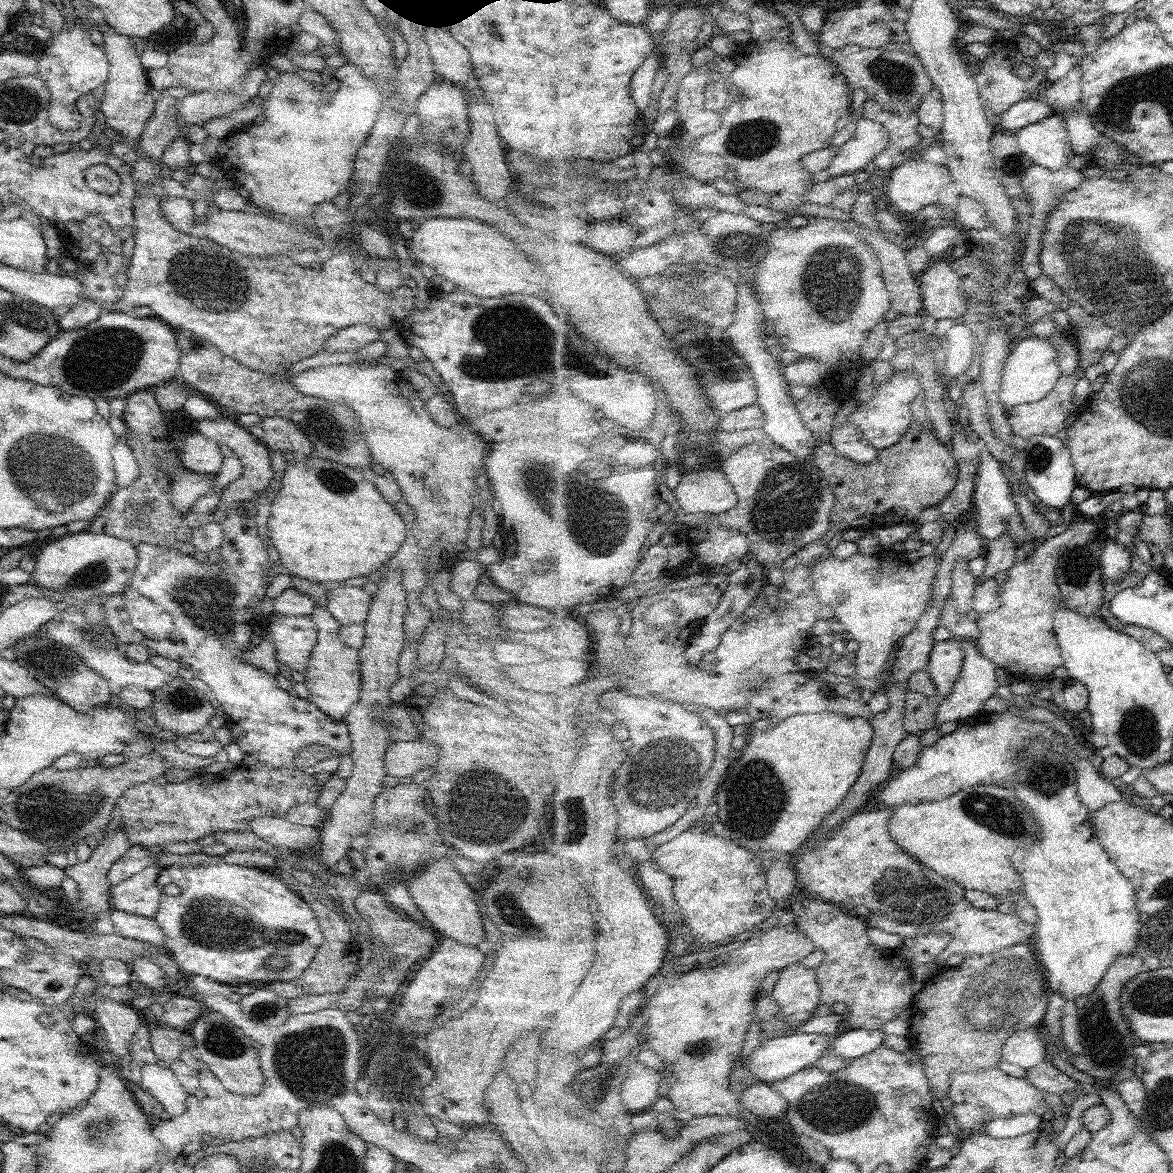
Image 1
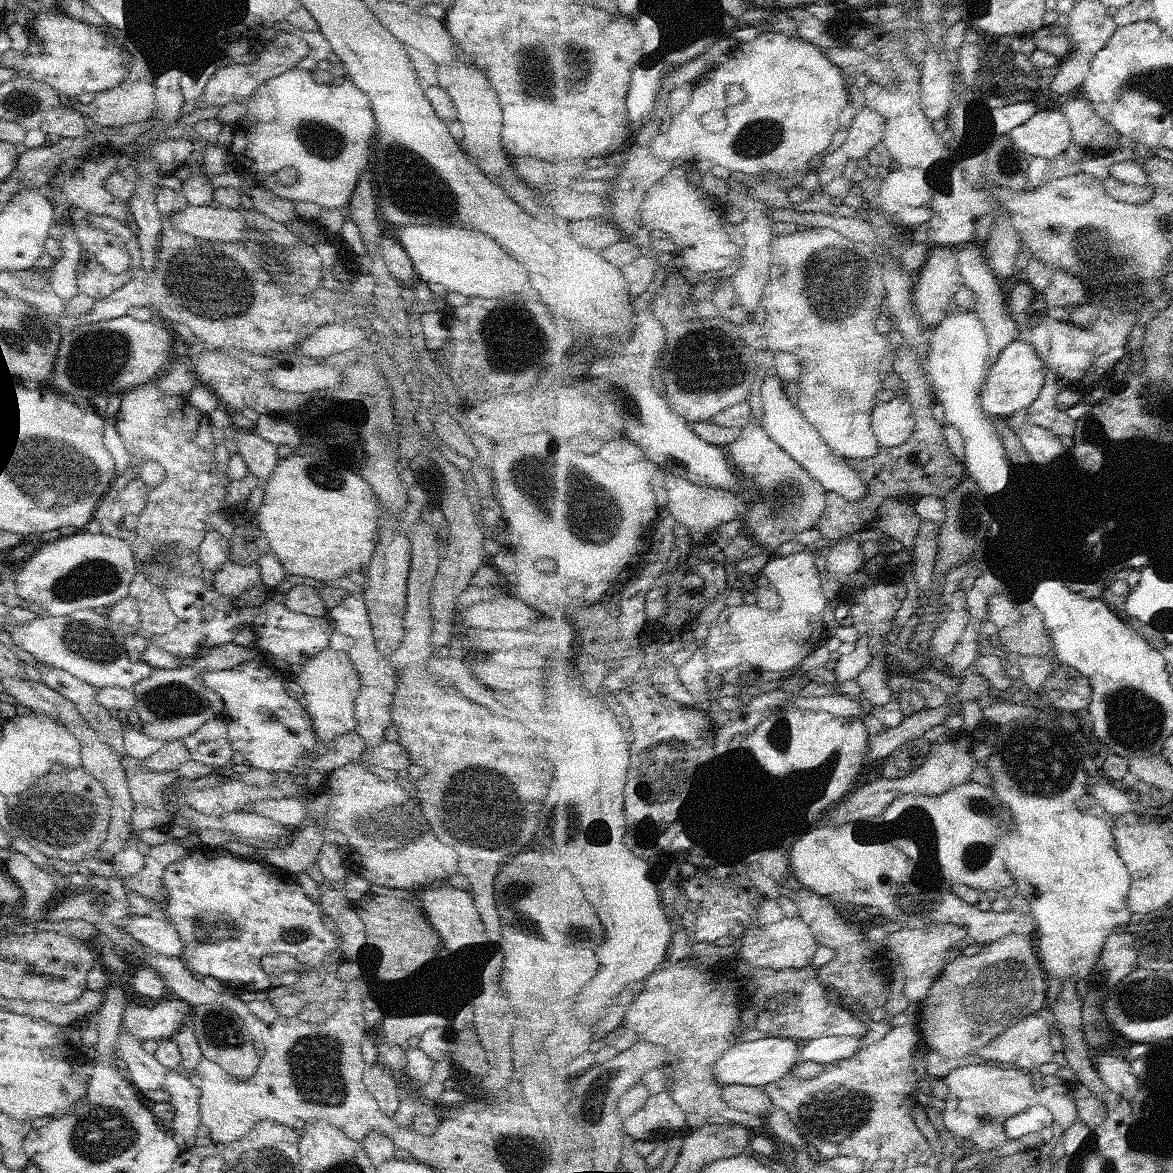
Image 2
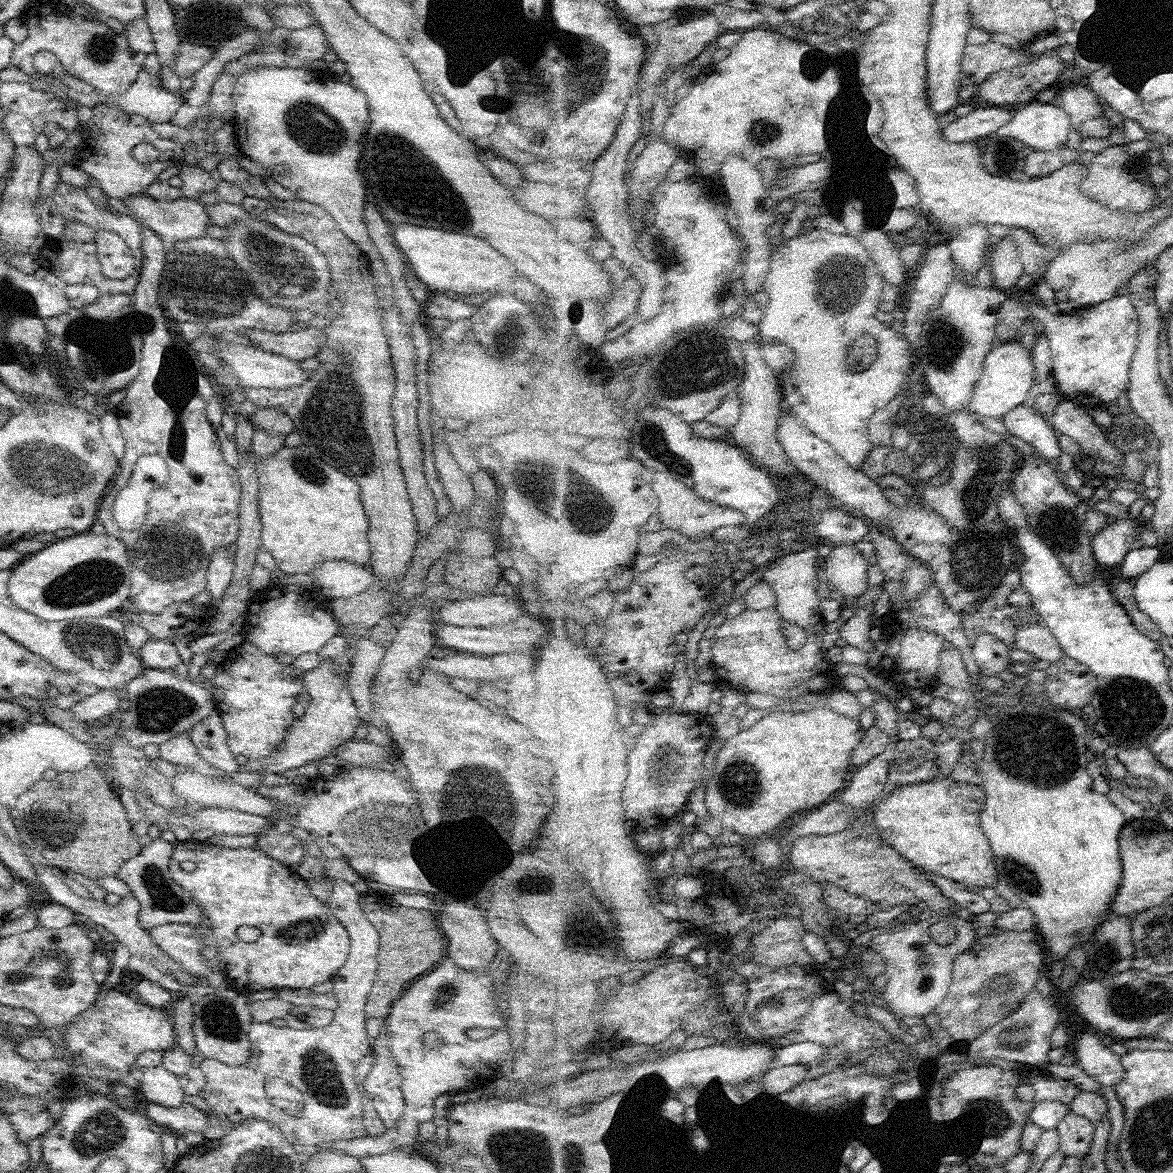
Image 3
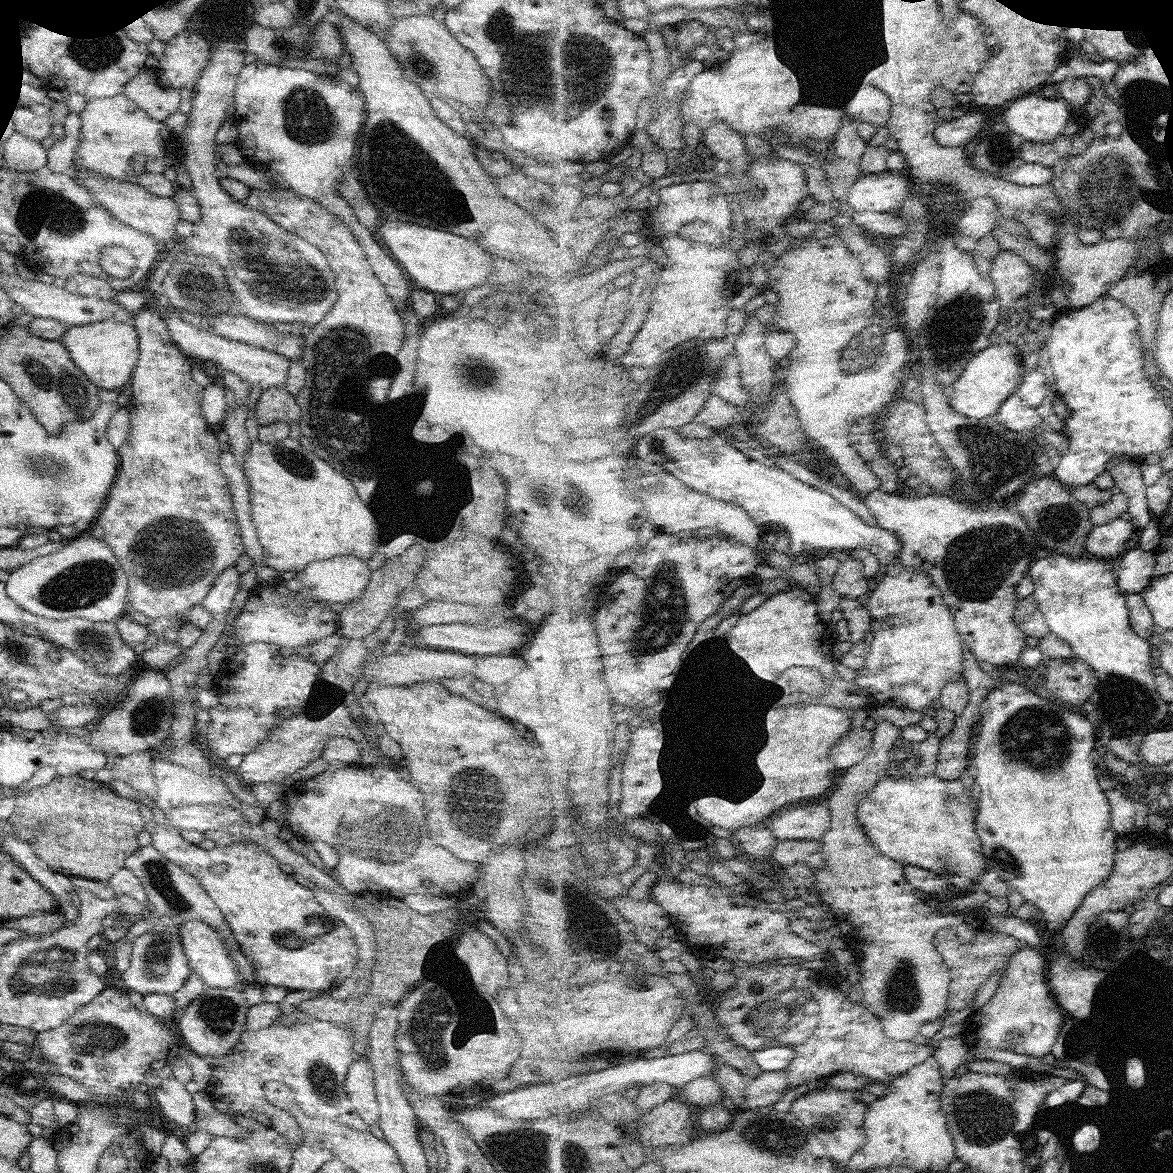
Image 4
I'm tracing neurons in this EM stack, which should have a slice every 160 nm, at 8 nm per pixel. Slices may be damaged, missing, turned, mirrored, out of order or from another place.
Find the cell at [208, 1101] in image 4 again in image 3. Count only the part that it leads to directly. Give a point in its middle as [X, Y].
[186, 1118]

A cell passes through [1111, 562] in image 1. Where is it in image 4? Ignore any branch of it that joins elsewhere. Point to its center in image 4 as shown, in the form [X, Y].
[1108, 541]

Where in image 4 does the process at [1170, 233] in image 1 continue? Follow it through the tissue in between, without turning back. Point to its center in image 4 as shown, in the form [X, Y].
[902, 45]

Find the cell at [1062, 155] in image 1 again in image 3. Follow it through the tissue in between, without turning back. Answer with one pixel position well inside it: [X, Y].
[1046, 127]

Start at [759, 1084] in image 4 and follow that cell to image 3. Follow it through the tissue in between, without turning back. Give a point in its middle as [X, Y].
[777, 1081]

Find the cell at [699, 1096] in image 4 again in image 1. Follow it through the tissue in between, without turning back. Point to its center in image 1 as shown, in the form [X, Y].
[762, 1101]

